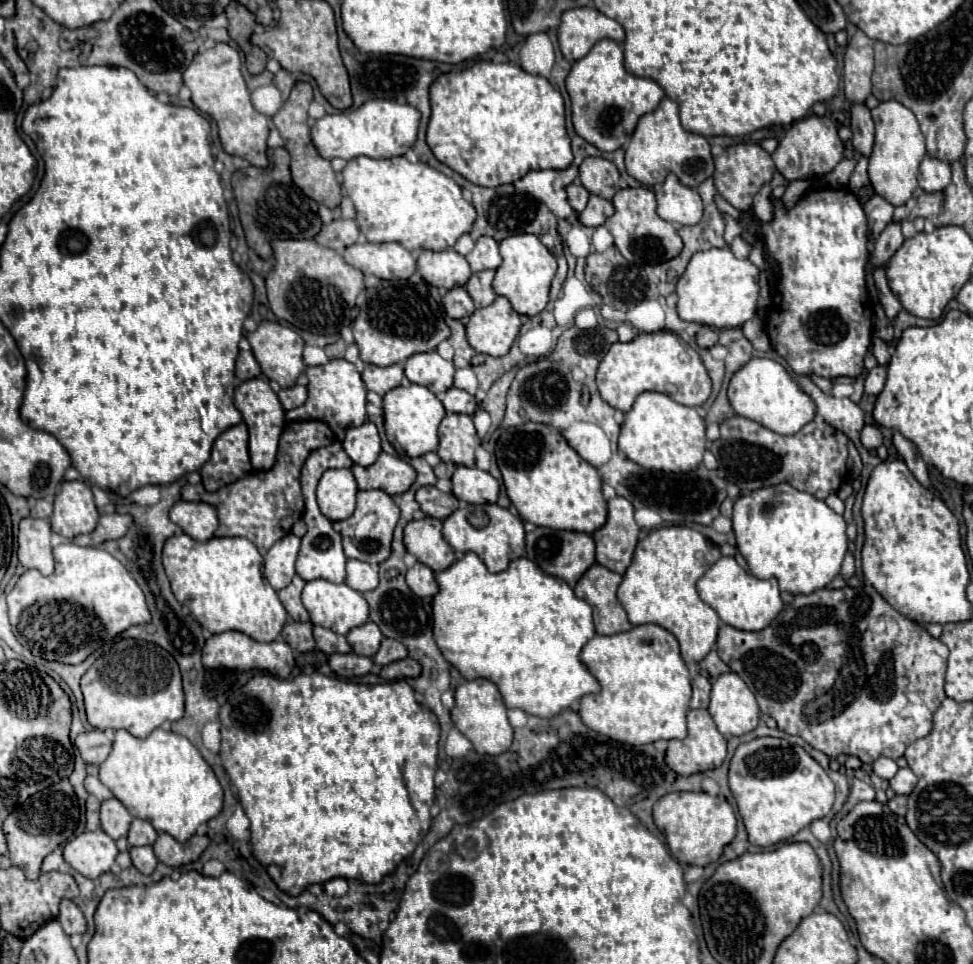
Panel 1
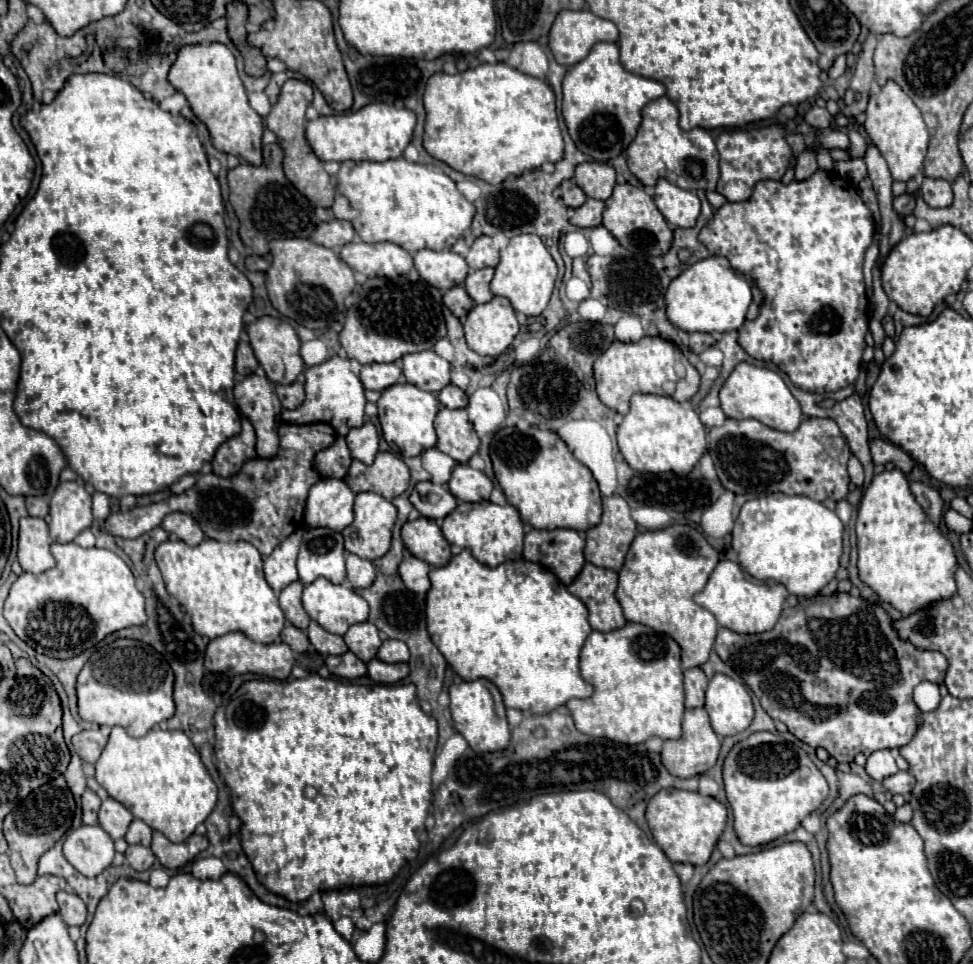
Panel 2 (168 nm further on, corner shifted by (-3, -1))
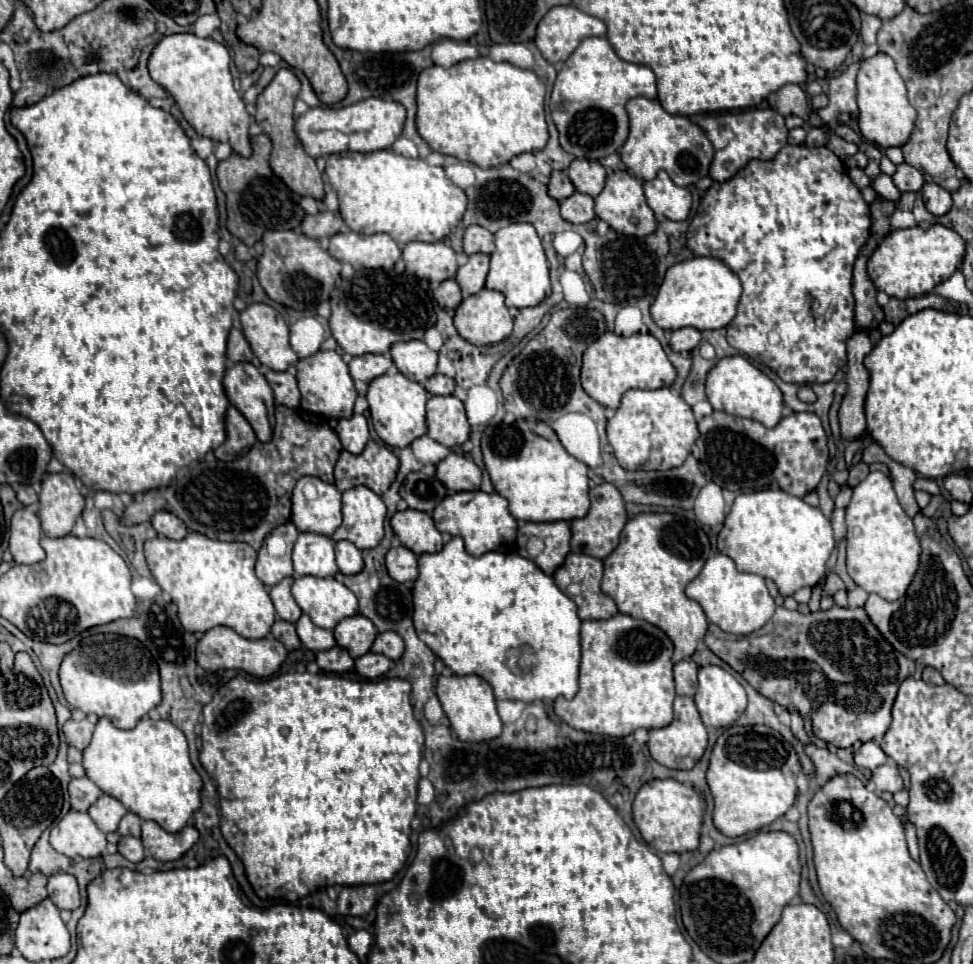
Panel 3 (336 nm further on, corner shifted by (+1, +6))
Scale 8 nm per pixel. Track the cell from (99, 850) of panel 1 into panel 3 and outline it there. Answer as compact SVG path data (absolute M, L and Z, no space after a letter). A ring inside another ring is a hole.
M70 811L52 831L50 831L50 845L74 859L74 857L100 857L106 851L106 835L98 829L88 813Z

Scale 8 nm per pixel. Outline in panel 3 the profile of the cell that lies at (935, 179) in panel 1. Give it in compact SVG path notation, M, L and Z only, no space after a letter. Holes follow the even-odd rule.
M924 183L922 187L922 197L926 203L926 209L934 215L944 215L950 211L952 207L952 197L950 191L946 191L944 187L936 185L936 183Z

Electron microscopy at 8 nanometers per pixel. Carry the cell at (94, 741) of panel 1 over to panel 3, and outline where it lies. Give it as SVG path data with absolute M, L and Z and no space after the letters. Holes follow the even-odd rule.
M70 719L64 725L64 735L66 735L68 743L74 745L76 749L80 749L80 751L84 751L90 745L92 733L94 733L94 723L90 723L88 719L84 719L84 721Z

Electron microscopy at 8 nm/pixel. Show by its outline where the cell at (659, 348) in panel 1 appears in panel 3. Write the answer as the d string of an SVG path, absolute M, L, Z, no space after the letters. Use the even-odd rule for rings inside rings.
M604 333L598 341L590 343L588 349L584 351L582 387L592 399L596 399L604 407L618 409L620 399L628 389L634 387L662 389L662 387L672 387L674 381L676 381L676 367L670 363L660 341L650 333L632 335L632 337Z

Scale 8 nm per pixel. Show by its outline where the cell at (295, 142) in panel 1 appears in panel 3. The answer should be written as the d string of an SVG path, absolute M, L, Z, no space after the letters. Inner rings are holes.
M280 69L270 85L260 93L256 101L256 121L258 125L266 131L266 135L272 139L272 157L270 157L270 167L272 171L298 195L308 195L314 199L324 197L324 181L322 173L316 167L316 161L300 147L300 141L294 133L294 101L300 93L300 81L290 69Z

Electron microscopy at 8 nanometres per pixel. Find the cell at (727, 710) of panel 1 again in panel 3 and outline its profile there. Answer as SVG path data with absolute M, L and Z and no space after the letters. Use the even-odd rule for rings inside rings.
M706 665L698 671L698 693L696 693L694 701L696 701L696 707L698 707L706 727L728 727L744 713L746 691L728 671L720 669L716 665Z

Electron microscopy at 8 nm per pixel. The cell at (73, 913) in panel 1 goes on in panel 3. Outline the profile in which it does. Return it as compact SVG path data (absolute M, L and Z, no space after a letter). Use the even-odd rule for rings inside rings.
M62 873L62 875L52 875L48 879L48 897L58 909L68 909L74 911L80 907L80 891L76 877Z

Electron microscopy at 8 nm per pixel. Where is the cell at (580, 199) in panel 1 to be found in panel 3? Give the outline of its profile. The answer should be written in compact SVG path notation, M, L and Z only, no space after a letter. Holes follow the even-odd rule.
M554 171L552 177L550 177L550 183L548 183L548 193L550 197L554 197L556 201L562 201L566 197L570 197L574 193L574 185L568 177L566 171Z

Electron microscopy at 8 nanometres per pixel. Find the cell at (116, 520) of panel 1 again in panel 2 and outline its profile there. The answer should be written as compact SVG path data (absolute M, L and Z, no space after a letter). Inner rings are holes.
M282 422L278 426L280 434L280 450L274 458L254 458L242 466L242 470L234 476L222 478L216 474L204 474L198 482L186 490L184 494L170 496L162 502L134 506L128 512L114 512L104 528L114 536L122 538L138 538L144 532L160 526L162 518L170 512L184 512L194 518L202 532L218 542L250 542L258 548L262 556L270 556L272 550L294 532L294 512L296 512L296 528L298 522L302 526L304 504L308 496L308 488L316 484L322 476L314 470L316 452L328 448L336 440L336 432L330 424L288 424Z

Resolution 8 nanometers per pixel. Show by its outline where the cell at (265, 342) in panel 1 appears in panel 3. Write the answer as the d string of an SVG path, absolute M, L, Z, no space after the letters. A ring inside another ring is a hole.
M252 303L240 313L246 341L262 365L272 371L286 371L298 363L298 355L288 343L288 323L270 305Z

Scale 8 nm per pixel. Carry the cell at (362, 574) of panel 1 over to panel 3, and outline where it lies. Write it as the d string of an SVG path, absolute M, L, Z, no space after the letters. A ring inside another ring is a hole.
M338 541L334 545L336 549L336 563L344 575L356 575L360 569L364 569L364 553L356 549L350 541Z

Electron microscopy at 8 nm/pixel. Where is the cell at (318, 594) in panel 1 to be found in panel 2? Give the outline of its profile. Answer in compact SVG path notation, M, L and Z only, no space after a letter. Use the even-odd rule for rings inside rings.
M318 578L304 586L302 604L306 614L324 630L342 636L352 624L368 618L368 602L352 588L336 586L326 578Z

